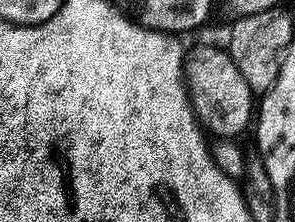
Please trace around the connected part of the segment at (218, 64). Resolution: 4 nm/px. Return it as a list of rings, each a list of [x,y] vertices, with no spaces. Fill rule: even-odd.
[[[219,46],[199,48],[186,57],[182,78],[185,81],[191,110],[200,125],[215,138],[239,138],[253,120],[253,94],[241,78],[241,70],[233,62],[231,53]],[[252,100],[252,104],[251,104]],[[251,120],[251,121],[250,121]],[[211,131],[211,132],[210,132]]]

